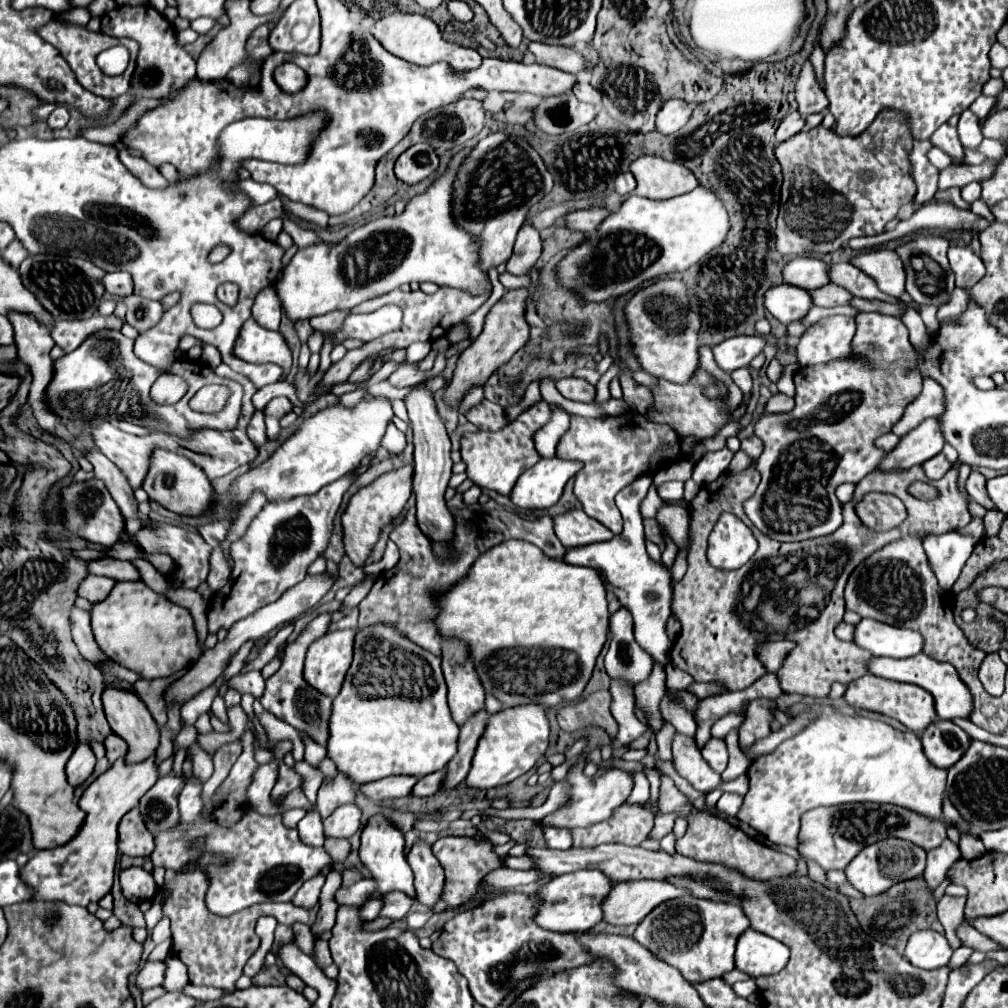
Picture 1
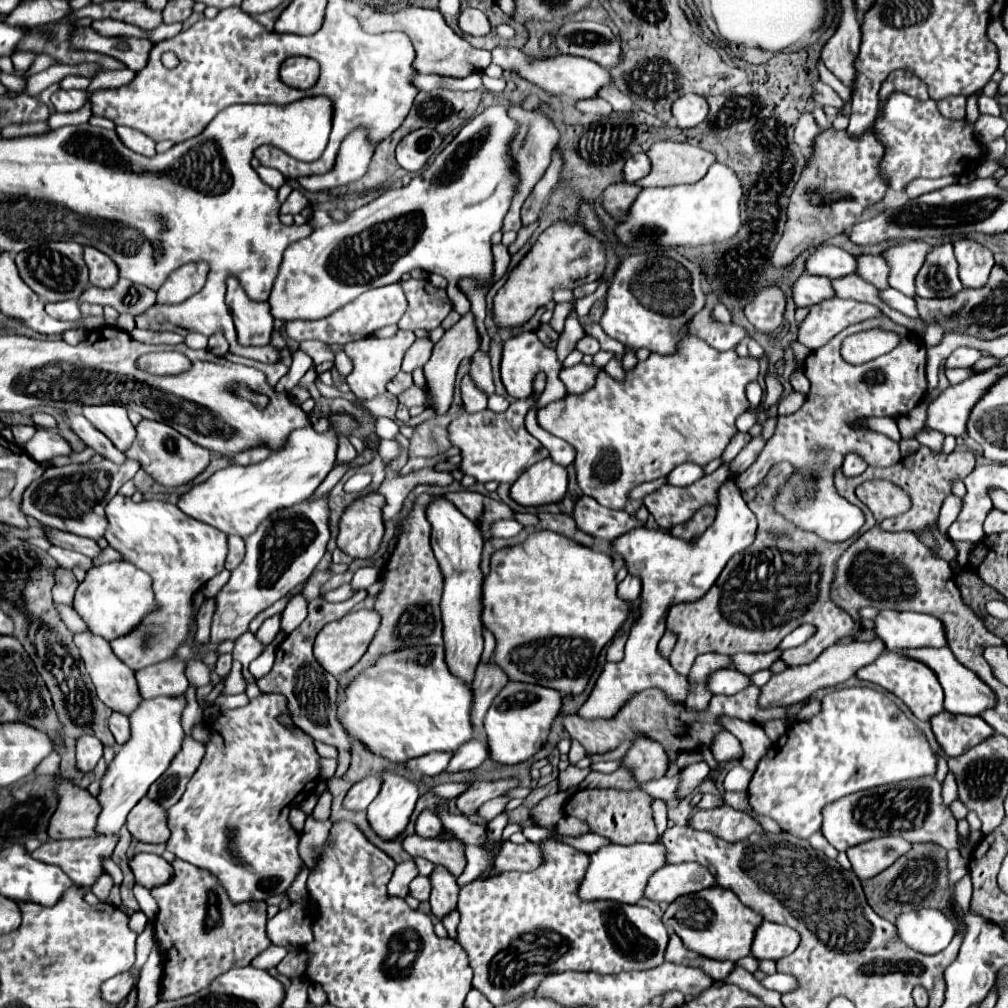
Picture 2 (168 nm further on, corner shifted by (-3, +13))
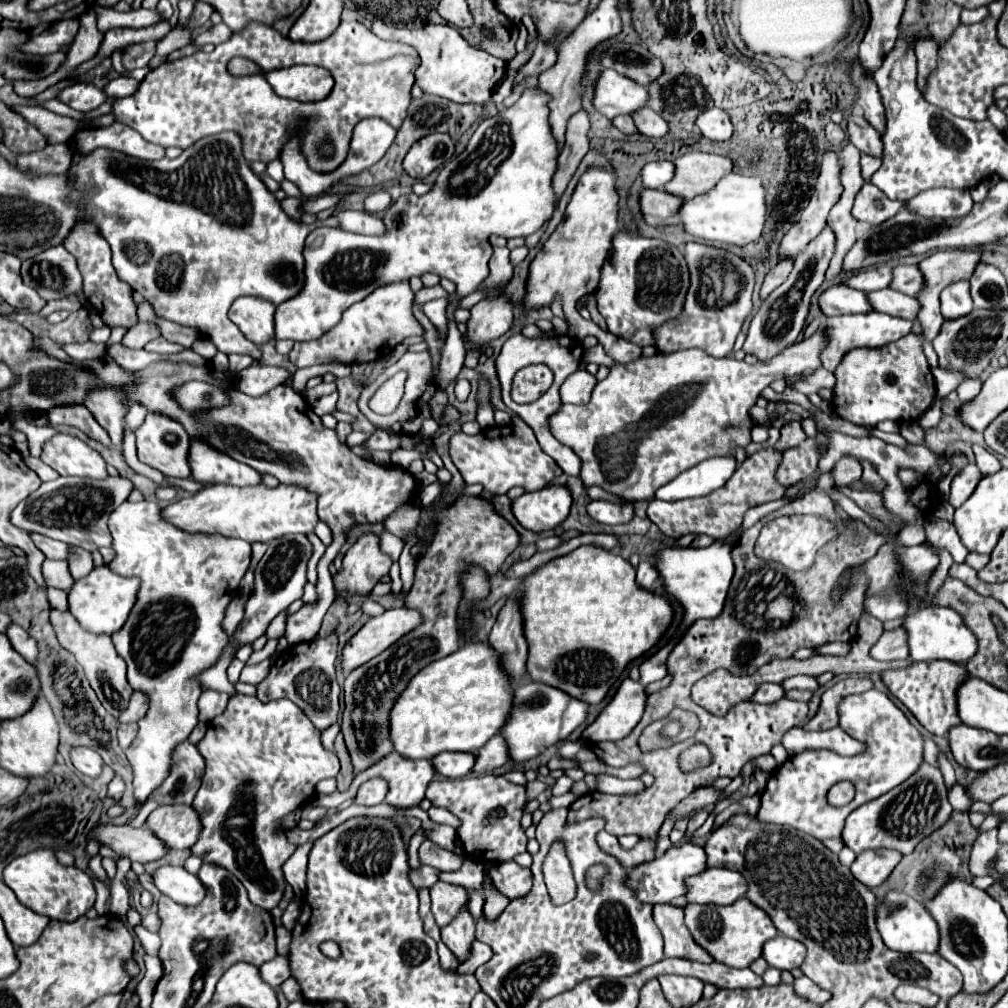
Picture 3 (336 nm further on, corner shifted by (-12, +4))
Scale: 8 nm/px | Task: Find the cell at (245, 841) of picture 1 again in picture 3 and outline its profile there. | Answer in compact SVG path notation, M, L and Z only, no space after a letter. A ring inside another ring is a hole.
M246 694L230 696L224 714L208 724L206 736L202 740L204 746L200 754L204 756L206 768L192 806L200 814L204 828L200 840L192 846L192 852L196 856L206 854L204 862L220 864L230 870L244 884L244 888L248 890L248 898L256 906L272 910L280 902L286 886L282 864L294 854L294 844L290 844L286 834L280 830L280 820L282 816L304 804L310 794L314 794L316 782L320 782L322 778L334 778L338 774L338 758L334 752L322 746L320 730L312 726L312 722L296 704L292 704L290 700L272 700L262 704L256 696ZM234 740L244 742L244 756L236 756L232 752L234 748L226 746L228 742L234 744Z

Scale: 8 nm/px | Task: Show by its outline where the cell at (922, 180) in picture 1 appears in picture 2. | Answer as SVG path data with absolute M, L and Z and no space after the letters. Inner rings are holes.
M895 93L887 99L883 115L875 123L875 133L885 145L881 175L889 179L889 187L895 191L905 191L907 185L919 177L961 177L973 171L983 155L983 145L975 137L971 125L945 119L931 99L921 103L905 93Z

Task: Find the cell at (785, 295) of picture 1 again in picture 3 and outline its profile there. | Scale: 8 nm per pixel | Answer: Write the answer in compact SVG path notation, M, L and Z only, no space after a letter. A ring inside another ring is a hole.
M830 286L818 300L824 316L842 316L842 314L860 314L872 312L868 304L868 294L854 290L850 286Z

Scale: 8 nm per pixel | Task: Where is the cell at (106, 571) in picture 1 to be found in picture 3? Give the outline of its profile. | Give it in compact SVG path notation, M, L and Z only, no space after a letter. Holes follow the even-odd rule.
M32 534L30 536L32 542L36 544L36 548L46 556L46 558L56 558L56 560L66 560L68 556L68 544L40 536L40 534Z

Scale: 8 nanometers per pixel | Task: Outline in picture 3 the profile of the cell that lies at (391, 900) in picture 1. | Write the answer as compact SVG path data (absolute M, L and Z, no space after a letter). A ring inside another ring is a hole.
M438 880L430 888L430 896L432 896L432 914L436 916L436 924L440 928L450 924L454 920L456 912L460 912L460 908L464 908L468 902L466 888L448 884L442 880Z

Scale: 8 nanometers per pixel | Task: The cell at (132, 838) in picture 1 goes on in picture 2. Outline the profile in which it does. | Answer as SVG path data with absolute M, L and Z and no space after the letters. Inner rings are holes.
M147 797L129 811L127 829L133 839L143 843L165 843L169 839L165 809Z

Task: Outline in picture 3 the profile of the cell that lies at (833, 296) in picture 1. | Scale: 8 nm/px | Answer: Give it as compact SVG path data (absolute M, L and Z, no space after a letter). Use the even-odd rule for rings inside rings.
M892 288L868 292L868 300L874 306L874 310L904 318L904 320L916 320L918 312L920 312L920 302L916 298L906 296L898 290L892 290Z

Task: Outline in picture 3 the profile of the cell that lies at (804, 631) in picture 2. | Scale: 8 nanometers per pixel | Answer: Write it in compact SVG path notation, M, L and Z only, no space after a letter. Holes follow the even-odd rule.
M830 642L826 646L818 648L820 654L832 654L832 656L846 656L850 652L850 644L848 642Z

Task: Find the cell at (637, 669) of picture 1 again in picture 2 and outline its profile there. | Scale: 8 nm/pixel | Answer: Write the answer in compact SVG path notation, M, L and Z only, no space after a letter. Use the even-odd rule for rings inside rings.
M627 575L617 587L617 595L627 603L635 603L639 599L639 593L641 593L641 581L631 575Z

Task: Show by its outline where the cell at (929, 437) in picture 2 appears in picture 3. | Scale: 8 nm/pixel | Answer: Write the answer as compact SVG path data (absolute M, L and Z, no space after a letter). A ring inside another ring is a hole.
M900 422L898 428L900 428L900 436L902 436L906 442L910 442L910 444L922 444L924 430L922 430L916 422Z

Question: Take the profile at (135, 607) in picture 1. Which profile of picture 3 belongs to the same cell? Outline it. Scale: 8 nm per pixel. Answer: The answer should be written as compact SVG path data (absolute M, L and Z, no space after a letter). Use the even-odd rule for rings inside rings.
M96 566L88 576L74 580L74 586L68 592L68 608L80 626L94 634L112 634L126 622L138 592L140 582L136 578L116 576L108 566Z

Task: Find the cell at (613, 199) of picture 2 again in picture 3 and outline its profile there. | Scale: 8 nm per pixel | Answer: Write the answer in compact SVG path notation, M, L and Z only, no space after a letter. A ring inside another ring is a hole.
M642 190L640 194L642 214L650 226L660 226L664 222L670 222L680 210L680 204L684 204L684 198L672 196L666 190Z

